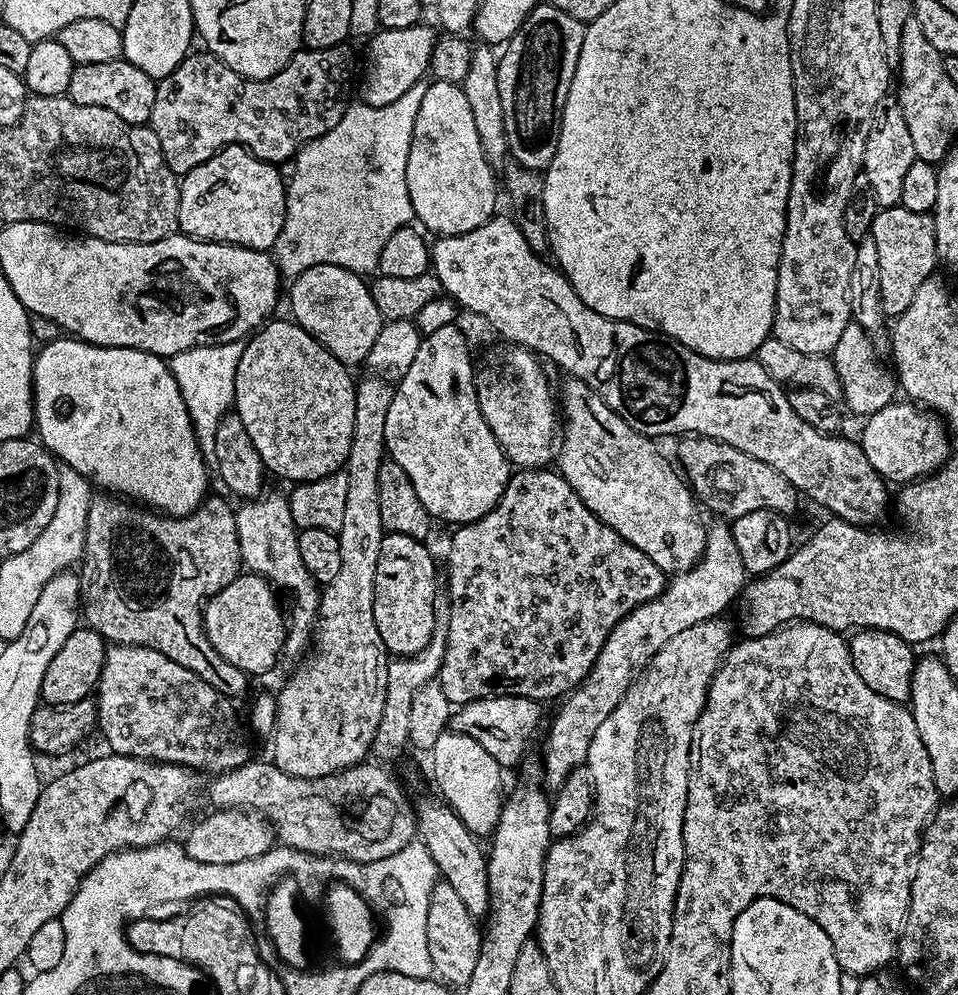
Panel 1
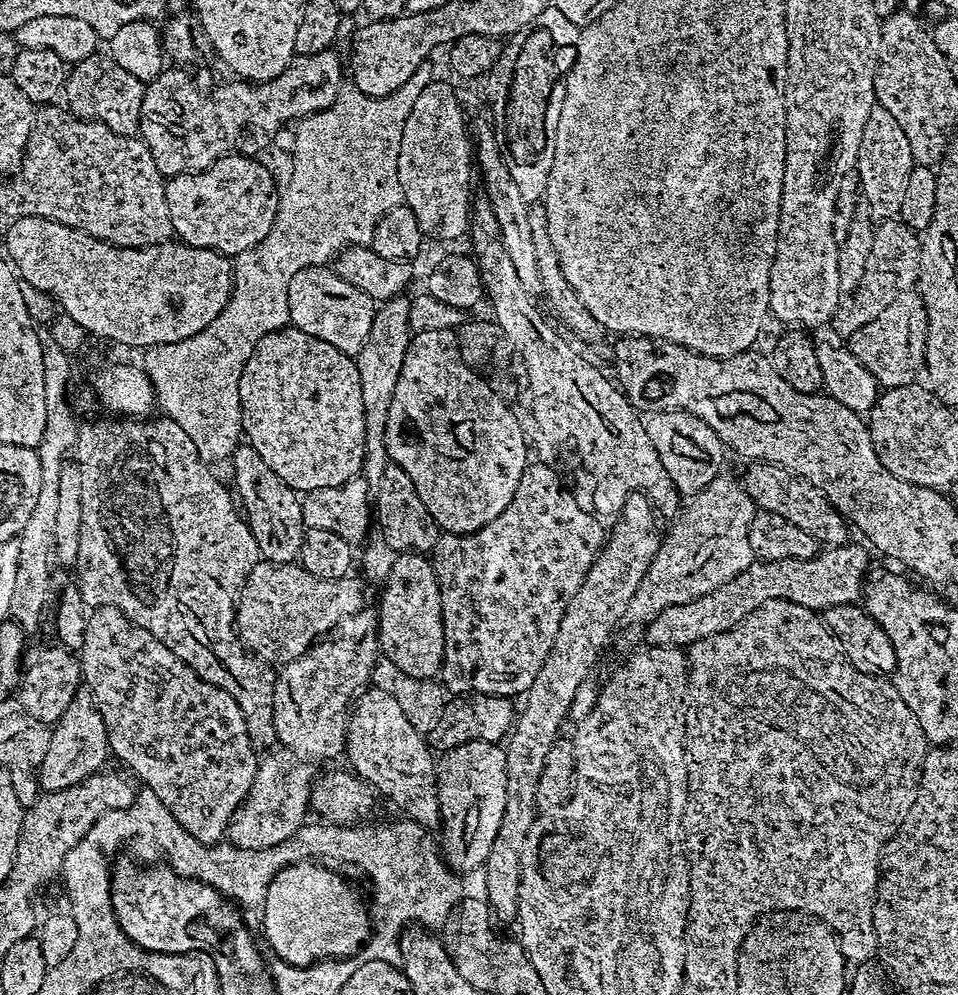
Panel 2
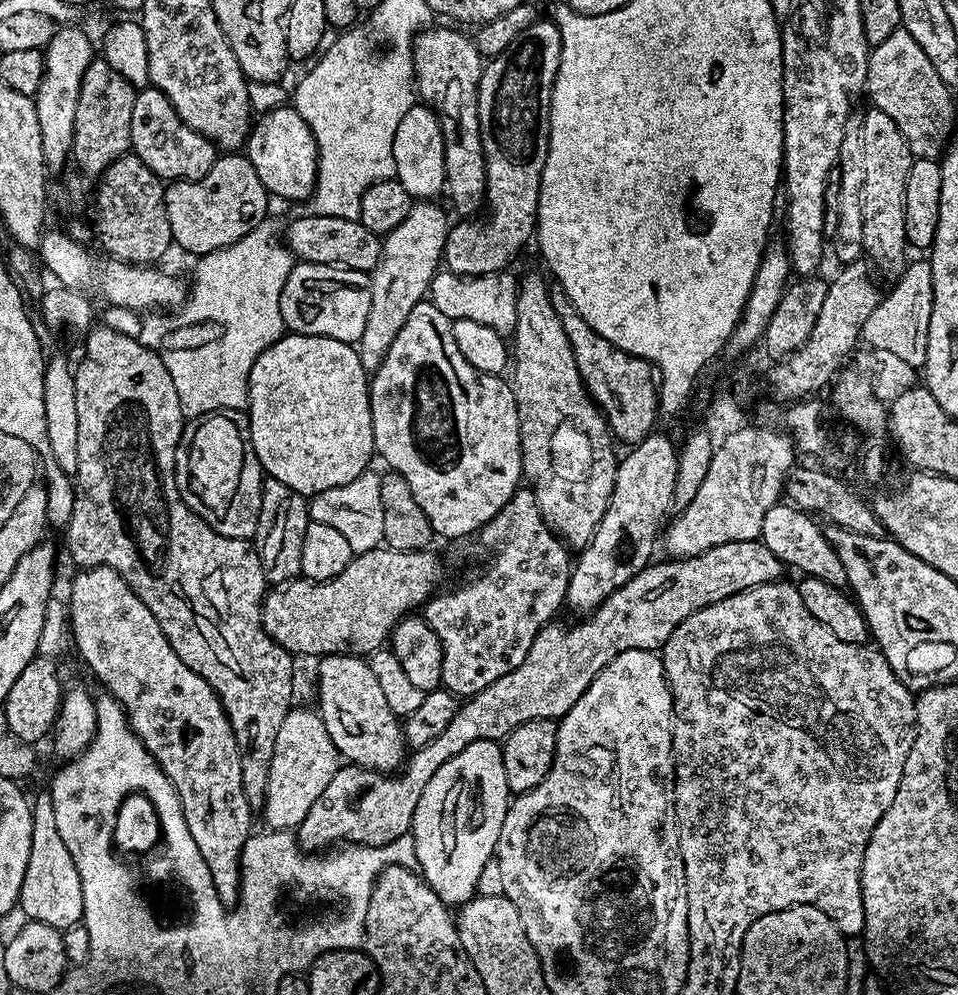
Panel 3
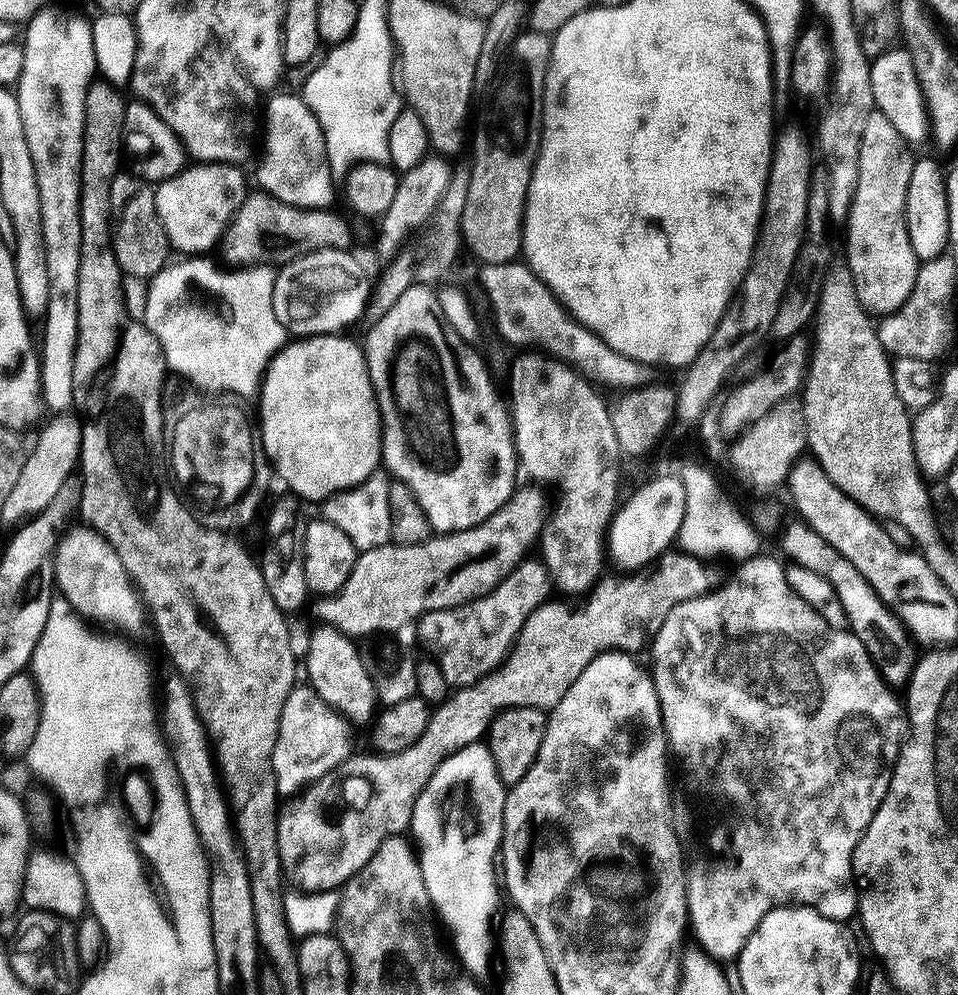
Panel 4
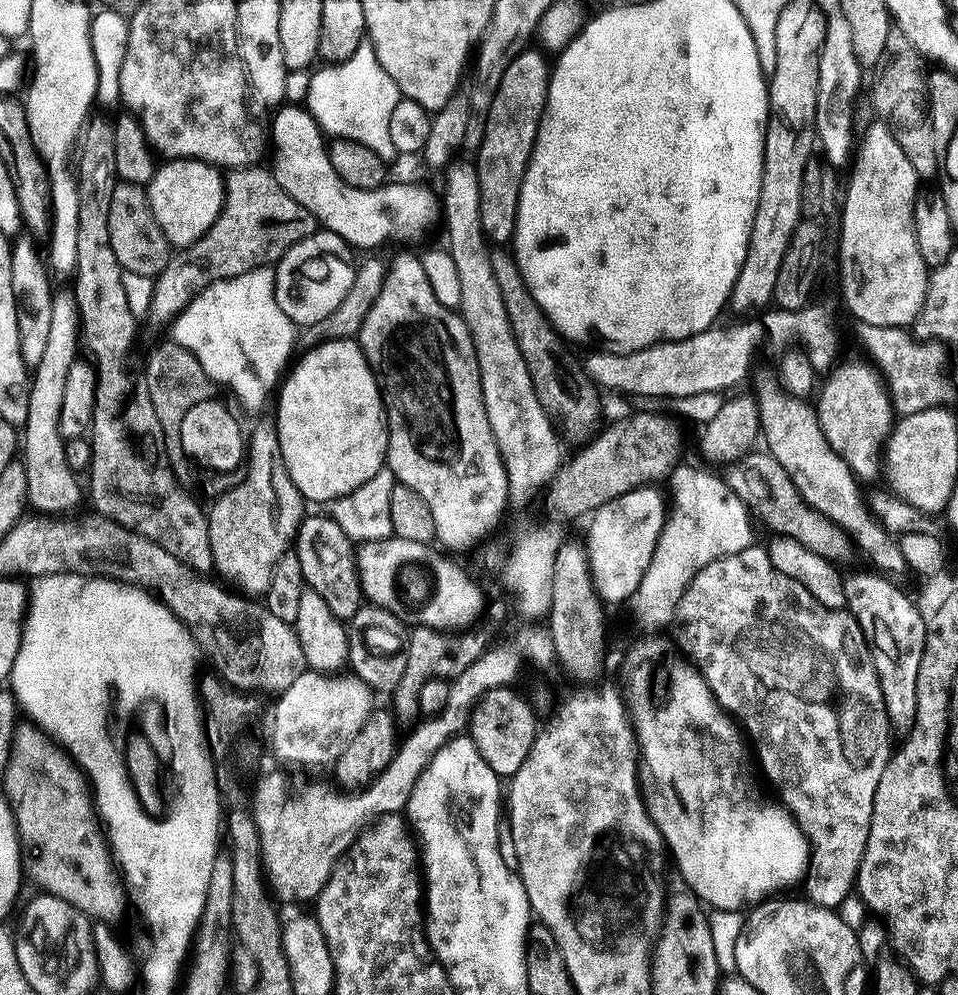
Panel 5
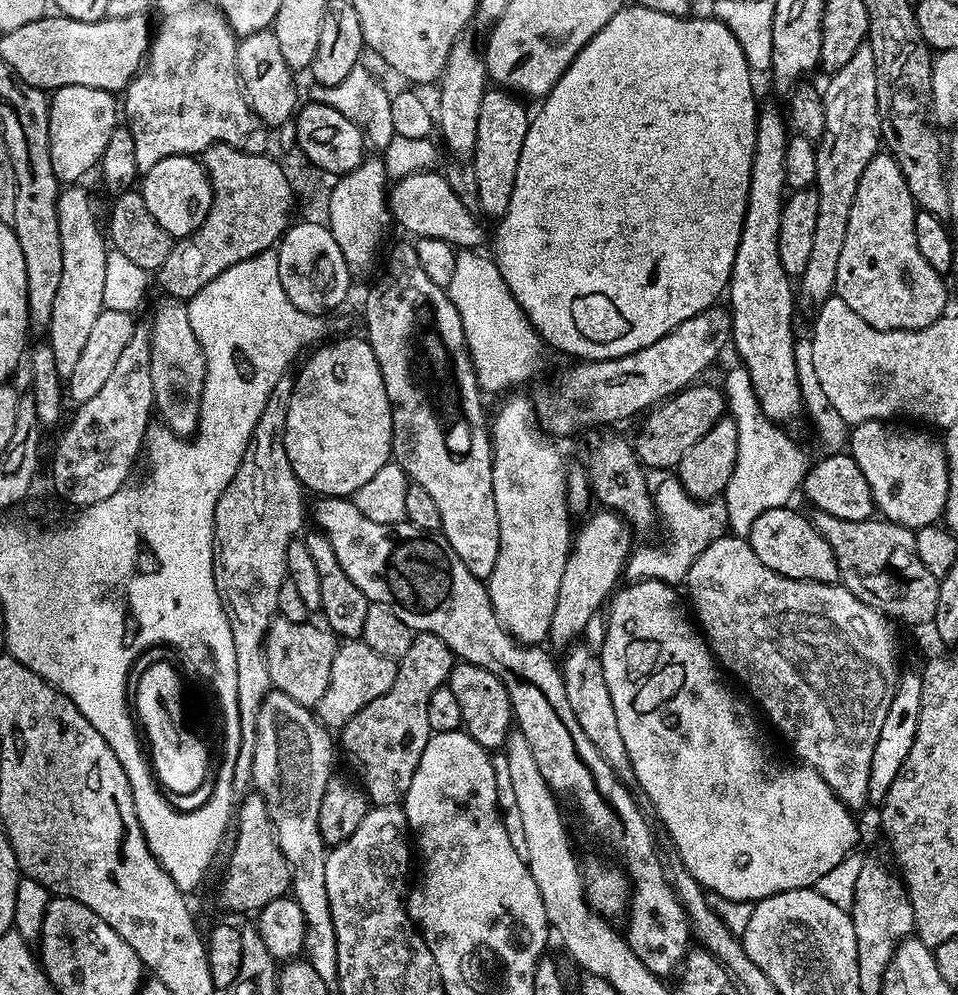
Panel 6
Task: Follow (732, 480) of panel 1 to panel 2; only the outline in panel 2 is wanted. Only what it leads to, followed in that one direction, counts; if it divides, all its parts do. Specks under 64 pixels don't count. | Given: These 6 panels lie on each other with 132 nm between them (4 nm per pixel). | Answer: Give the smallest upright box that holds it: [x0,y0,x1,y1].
[742,462,850,548]

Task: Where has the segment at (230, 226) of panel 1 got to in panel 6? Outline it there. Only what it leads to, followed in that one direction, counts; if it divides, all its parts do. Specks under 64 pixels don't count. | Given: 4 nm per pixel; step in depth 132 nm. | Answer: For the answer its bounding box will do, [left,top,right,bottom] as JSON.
[142,156,212,238]

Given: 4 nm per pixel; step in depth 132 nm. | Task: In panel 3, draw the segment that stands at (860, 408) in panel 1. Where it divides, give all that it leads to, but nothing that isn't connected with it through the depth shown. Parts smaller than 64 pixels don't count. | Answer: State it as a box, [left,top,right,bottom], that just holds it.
[862,259,932,370]

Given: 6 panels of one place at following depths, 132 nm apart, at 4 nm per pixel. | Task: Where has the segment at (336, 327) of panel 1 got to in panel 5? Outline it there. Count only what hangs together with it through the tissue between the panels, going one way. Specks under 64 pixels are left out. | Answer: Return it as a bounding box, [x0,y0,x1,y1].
[275,230,346,326]

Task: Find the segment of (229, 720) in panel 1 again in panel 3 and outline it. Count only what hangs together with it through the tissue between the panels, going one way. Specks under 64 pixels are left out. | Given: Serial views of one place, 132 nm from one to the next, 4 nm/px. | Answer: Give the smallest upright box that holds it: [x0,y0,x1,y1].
[66,566,254,906]

